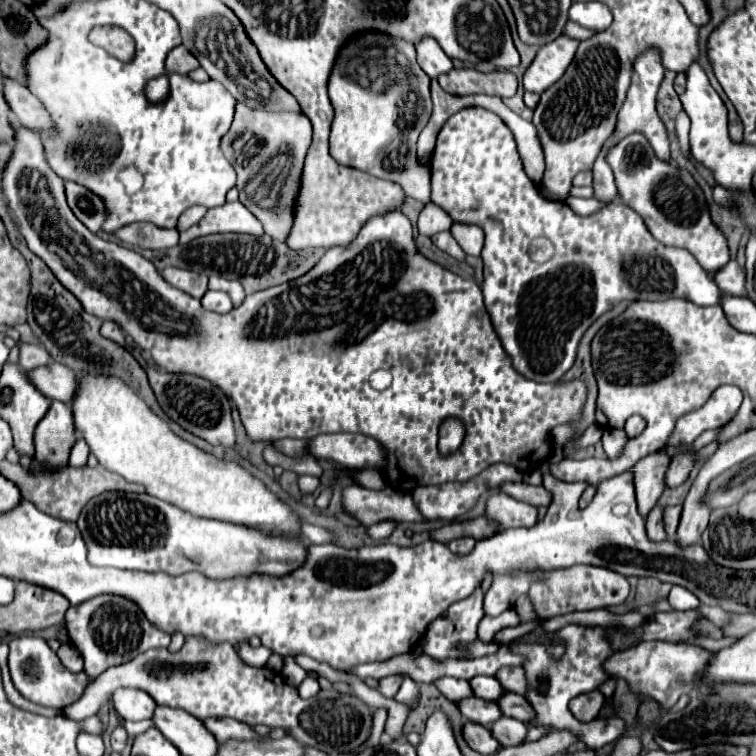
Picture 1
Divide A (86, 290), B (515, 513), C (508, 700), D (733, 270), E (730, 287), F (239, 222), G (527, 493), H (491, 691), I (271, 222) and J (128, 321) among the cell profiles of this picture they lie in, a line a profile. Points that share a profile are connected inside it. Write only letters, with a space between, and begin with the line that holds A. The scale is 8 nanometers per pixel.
A J
B
C
D E
F
G
H
I

